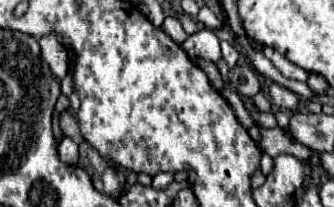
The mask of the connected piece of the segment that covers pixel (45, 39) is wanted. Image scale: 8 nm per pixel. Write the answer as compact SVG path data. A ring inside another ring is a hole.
M54 31L42 35L38 39L40 49L42 49L42 59L46 59L46 63L50 63L50 69L54 71L54 75L58 75L58 79L62 79L68 73L68 53L62 49L62 43L58 39L58 35Z

